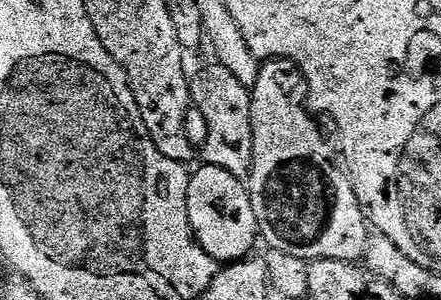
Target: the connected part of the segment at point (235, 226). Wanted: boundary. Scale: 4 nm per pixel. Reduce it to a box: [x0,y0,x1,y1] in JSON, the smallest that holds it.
[187,163,259,263]

